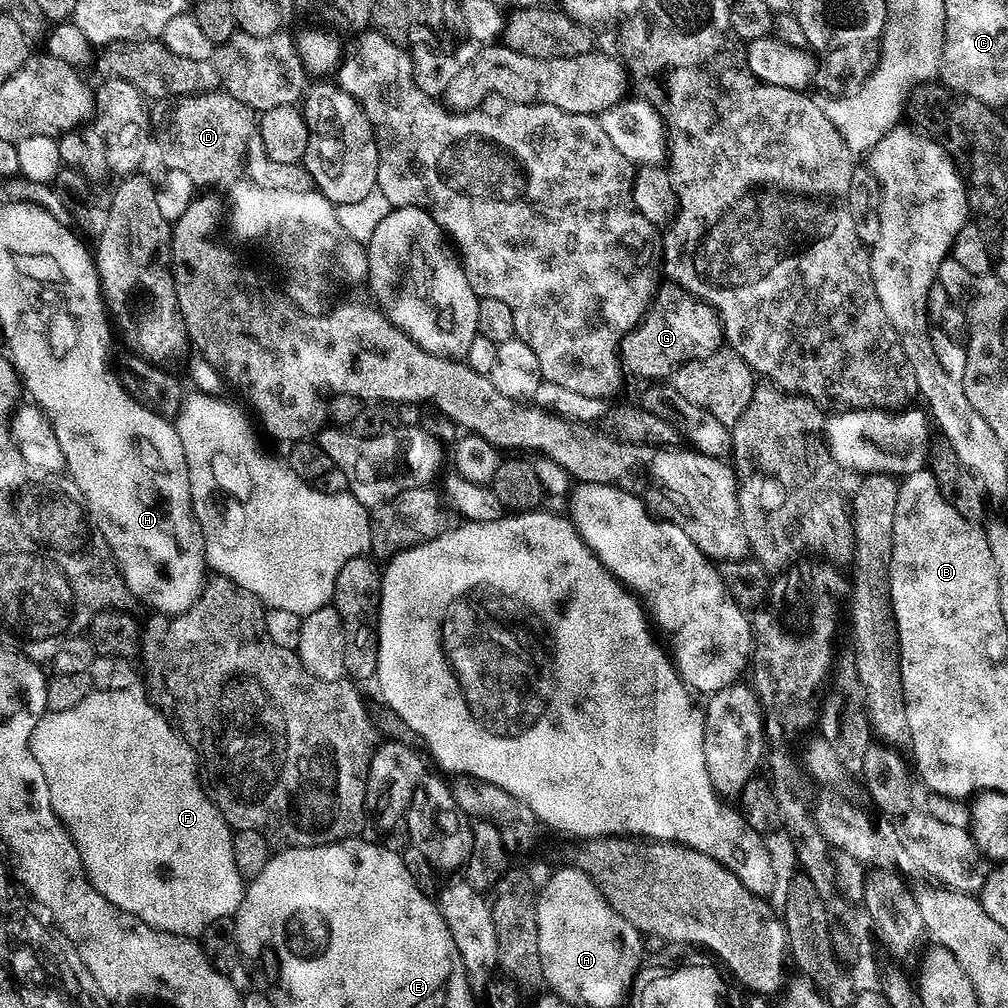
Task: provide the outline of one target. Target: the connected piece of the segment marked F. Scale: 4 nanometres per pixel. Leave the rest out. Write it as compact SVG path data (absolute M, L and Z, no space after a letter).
M139 687L105 692L94 690L89 696L82 698L78 706L70 706L70 710L45 711L38 726L34 726L34 734L28 745L35 760L38 761L38 766L42 766L46 786L50 786L50 806L58 819L64 823L65 830L70 834L82 858L82 866L84 873L88 875L88 881L94 886L94 890L98 890L98 894L102 894L102 898L106 898L123 912L137 916L143 924L149 924L159 932L173 932L176 936L189 938L203 934L206 926L214 922L214 918L232 916L240 909L240 903L244 901L246 881L234 866L233 829L228 827L228 823L222 818L211 798L204 793L198 775L196 754L188 745L188 741L173 727L169 717L165 716Z

